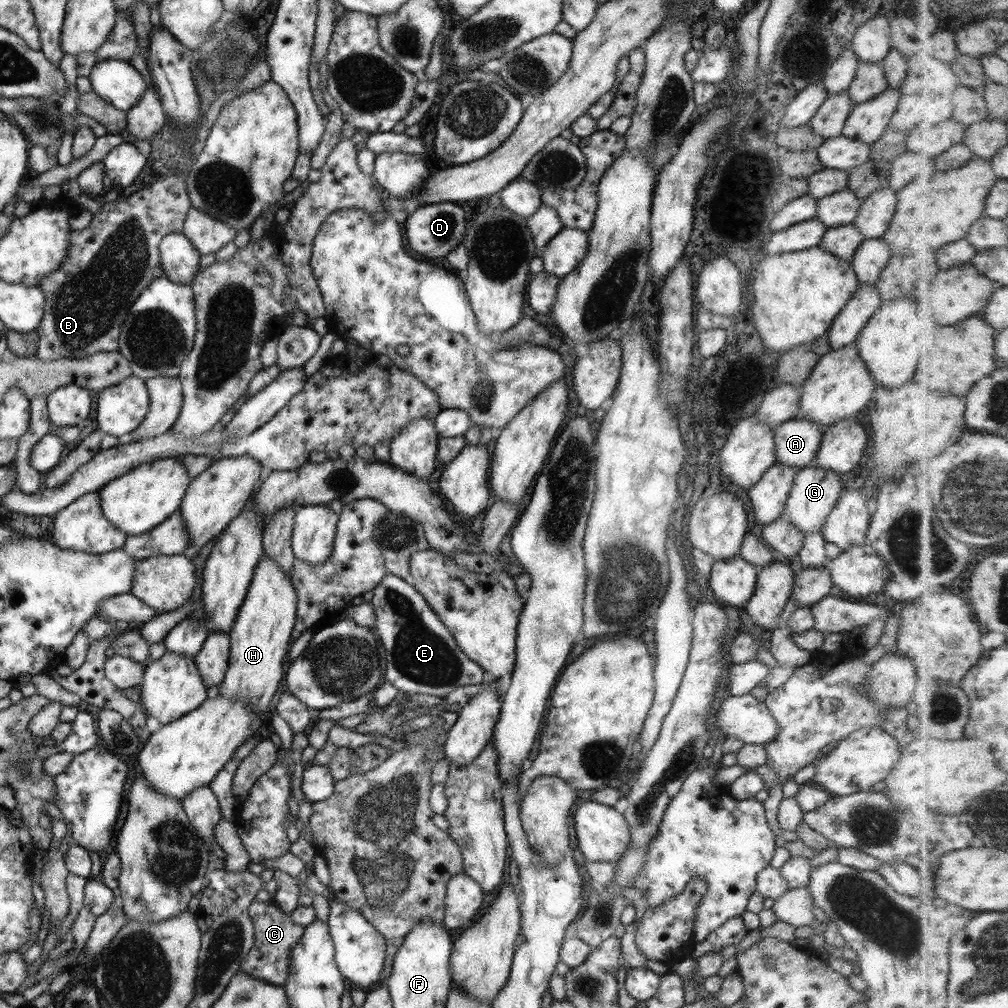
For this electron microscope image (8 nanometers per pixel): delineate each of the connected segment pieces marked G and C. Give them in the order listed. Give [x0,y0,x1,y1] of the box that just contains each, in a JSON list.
[[782,467,845,535],[239,901,304,985]]

